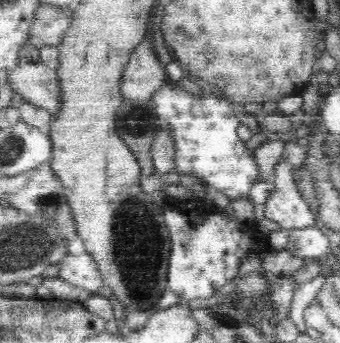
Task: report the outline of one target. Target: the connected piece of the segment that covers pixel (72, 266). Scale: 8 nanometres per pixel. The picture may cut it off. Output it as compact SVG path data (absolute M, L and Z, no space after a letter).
M88 253L68 255L58 264L59 276L69 286L90 293L104 286L94 259Z

